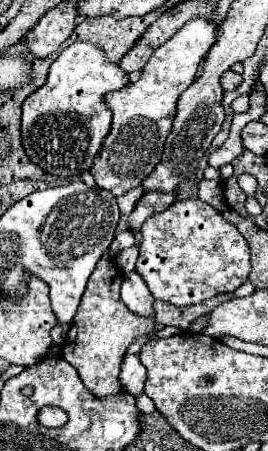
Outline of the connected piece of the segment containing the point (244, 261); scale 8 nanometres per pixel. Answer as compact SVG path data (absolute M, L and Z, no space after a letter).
M199 199L175 201L169 209L149 217L139 233L143 241L139 243L137 271L145 277L155 299L177 307L195 305L215 295L235 291L249 277L251 265L245 237L219 211Z

